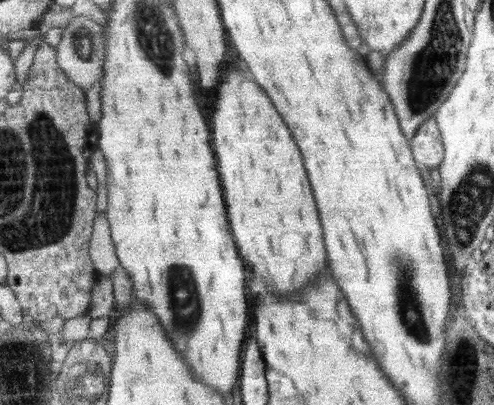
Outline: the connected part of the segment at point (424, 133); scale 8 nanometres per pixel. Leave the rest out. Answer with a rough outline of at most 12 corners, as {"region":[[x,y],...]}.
{"region":[[435,116],[410,144],[417,163],[439,170],[444,142]]}

